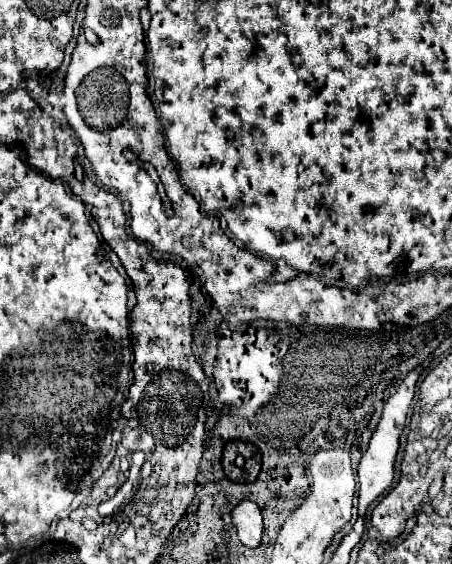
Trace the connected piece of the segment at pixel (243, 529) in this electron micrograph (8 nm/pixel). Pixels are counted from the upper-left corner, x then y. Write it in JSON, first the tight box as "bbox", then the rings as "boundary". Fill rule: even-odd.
{"bbox":[232,501,262,547],"boundary":[[[242,501],[232,511],[232,521],[236,525],[238,537],[246,547],[258,547],[262,543],[262,513],[254,501]]]}

